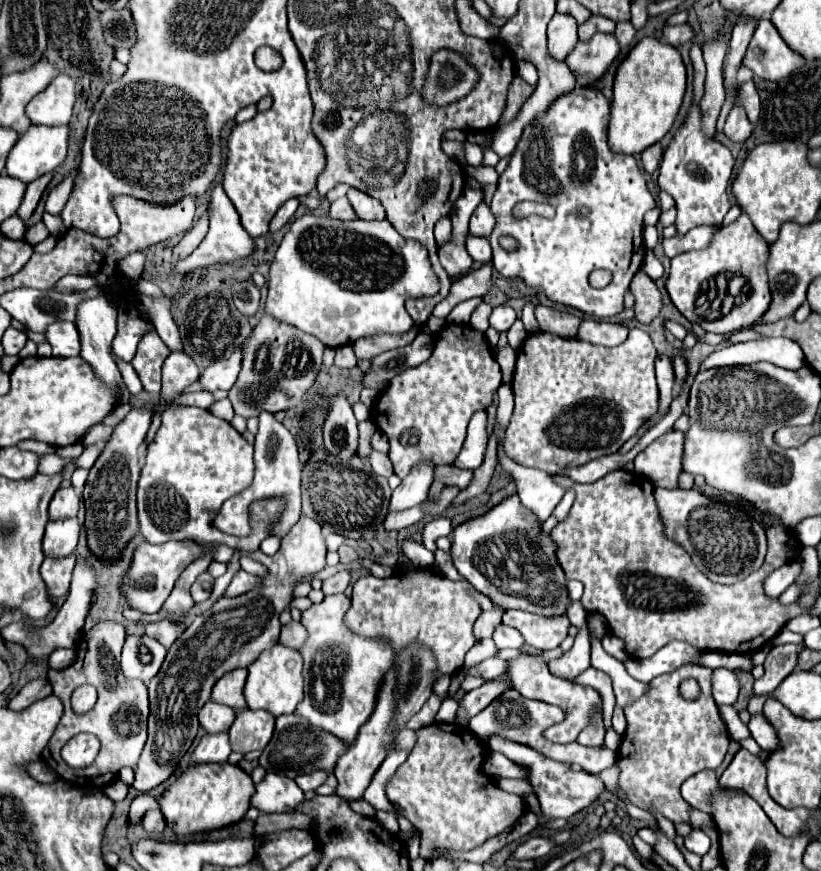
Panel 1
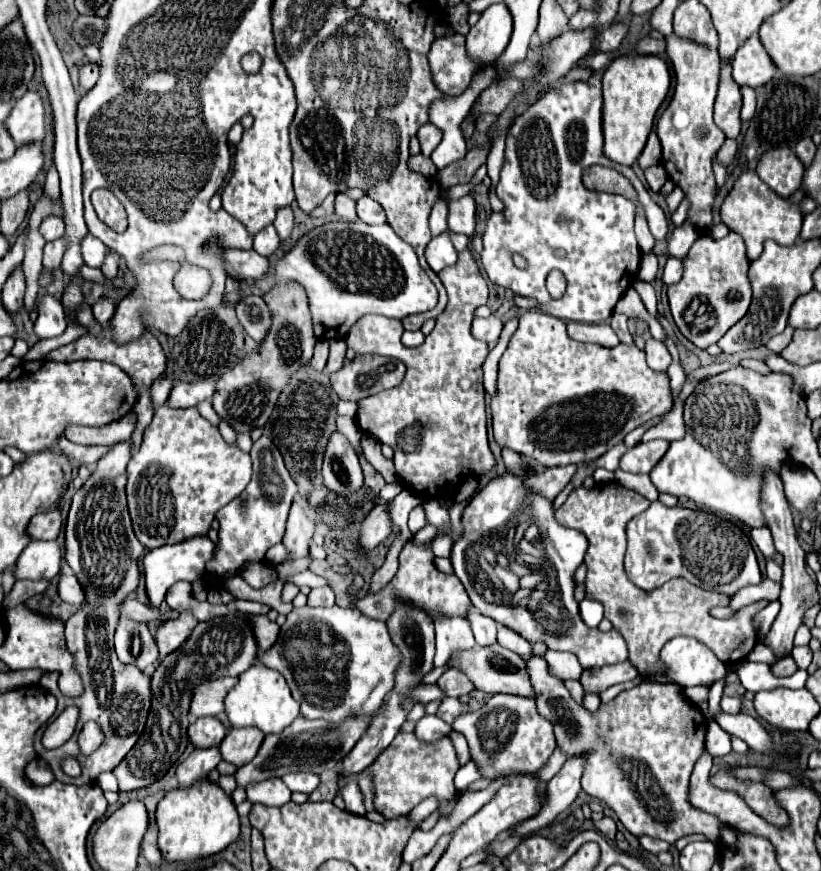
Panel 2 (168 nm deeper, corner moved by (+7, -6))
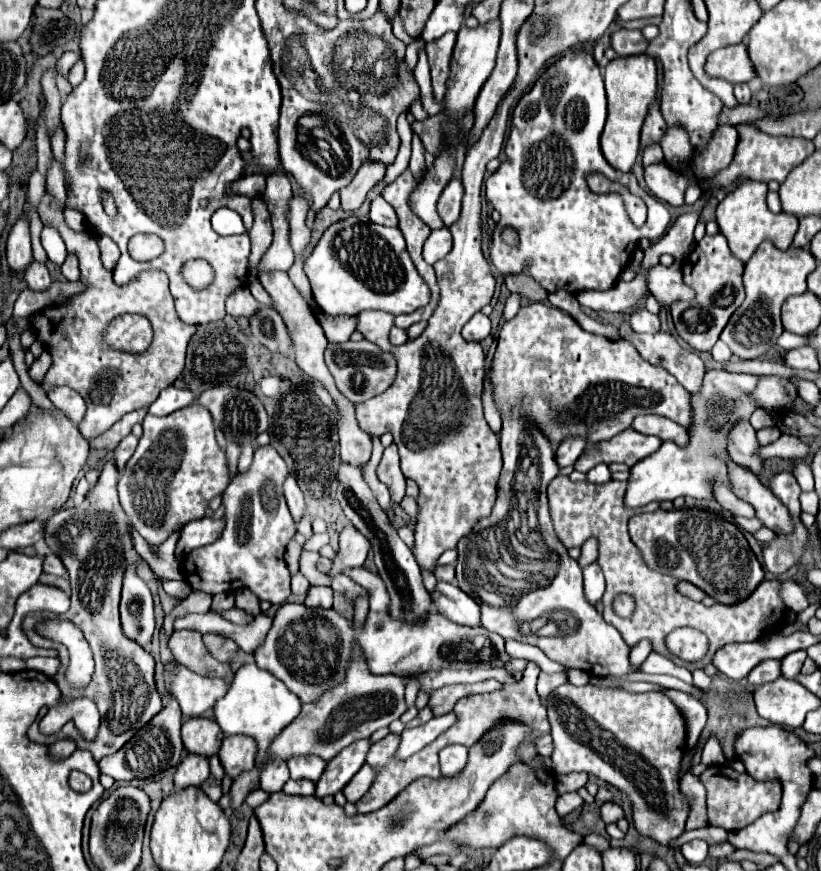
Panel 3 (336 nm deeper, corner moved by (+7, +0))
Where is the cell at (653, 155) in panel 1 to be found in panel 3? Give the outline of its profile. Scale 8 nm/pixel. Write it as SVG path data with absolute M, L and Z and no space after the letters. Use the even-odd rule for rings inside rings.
M656 98L652 108L648 108L648 116L646 116L644 126L642 126L642 140L640 140L642 148L646 148L648 144L654 144L654 142L660 142L664 130L666 130L666 124L664 124L660 104L658 104L658 98Z

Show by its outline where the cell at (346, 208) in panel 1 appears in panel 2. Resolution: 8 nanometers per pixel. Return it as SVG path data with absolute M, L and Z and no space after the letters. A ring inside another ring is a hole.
M336 194L336 216L344 220L356 220L356 210L354 210L354 200L348 198L346 194Z

